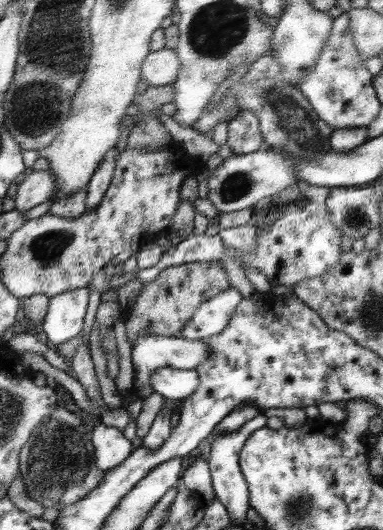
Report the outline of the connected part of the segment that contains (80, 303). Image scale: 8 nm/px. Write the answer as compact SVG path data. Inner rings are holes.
M88 287L49 297L48 310L42 319L49 342L62 344L83 331L88 297Z

